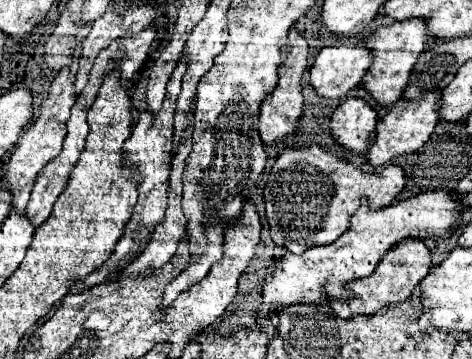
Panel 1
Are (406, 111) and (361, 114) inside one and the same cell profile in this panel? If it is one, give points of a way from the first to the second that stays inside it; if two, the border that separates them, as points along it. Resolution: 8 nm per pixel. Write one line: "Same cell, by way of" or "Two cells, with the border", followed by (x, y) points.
Two cells, with the border (366, 158), (370, 146), (374, 141), (376, 124), (379, 120)

